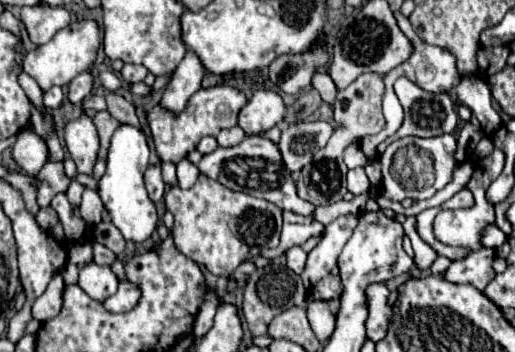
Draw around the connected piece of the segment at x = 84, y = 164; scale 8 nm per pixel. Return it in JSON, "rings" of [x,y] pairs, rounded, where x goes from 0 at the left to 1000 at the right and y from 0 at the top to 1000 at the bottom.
{"rings":[[[159,324],[151,341],[128,352],[128,420],[144,449],[155,494],[179,494],[190,455],[190,381],[179,341]]]}

